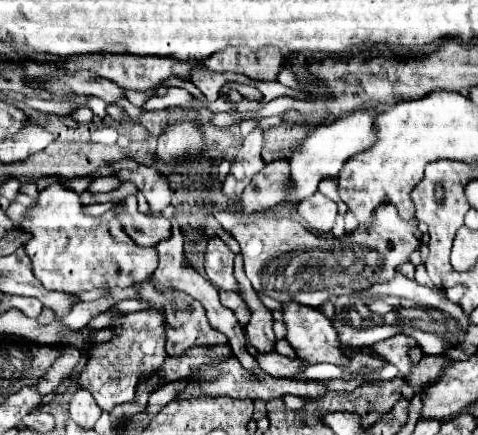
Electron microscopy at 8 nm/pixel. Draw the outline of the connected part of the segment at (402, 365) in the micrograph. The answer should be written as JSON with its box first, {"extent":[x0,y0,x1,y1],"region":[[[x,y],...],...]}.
{"extent":[370,335,416,377],"region":[[[394,335],[390,339],[384,339],[384,341],[376,343],[376,345],[372,345],[370,351],[374,355],[382,357],[386,363],[396,365],[400,369],[400,373],[406,377],[410,373],[410,369],[412,369],[412,363],[408,361],[406,351],[412,349],[414,345],[416,345],[416,341],[412,337],[408,337],[408,335]]]}

